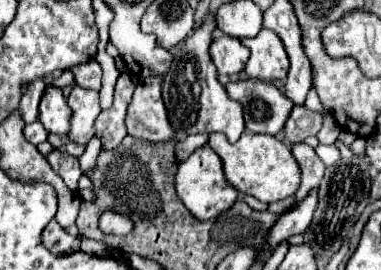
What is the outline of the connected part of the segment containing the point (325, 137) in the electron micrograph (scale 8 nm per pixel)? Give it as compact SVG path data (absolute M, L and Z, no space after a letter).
M324 115L324 125L318 133L319 143L325 145L331 145L338 139L338 133L340 133L340 125L334 121L334 117L330 115Z

